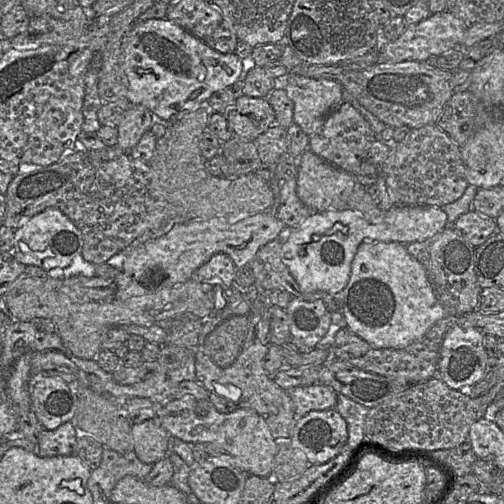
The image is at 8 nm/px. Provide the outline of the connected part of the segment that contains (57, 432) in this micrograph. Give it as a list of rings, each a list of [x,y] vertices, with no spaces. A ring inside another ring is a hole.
[[[70,422],[54,430],[43,428],[34,453],[41,457],[71,455],[74,454],[77,439],[76,430]]]

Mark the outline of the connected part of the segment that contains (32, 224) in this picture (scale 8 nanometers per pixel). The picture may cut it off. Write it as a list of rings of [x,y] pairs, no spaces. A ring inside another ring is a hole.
[[[50,207],[32,216],[14,230],[13,257],[25,266],[38,266],[45,271],[69,266],[82,250],[82,235],[73,221],[60,209]]]

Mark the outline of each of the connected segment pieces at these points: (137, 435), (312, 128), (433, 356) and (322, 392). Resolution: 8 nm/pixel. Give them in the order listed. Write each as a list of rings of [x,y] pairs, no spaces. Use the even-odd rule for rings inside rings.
[[[157,417],[139,424],[132,424],[131,435],[134,452],[145,464],[155,464],[167,457],[169,433],[160,425]]]
[[[289,73],[280,84],[293,102],[294,123],[308,136],[317,133],[325,117],[343,102],[343,87],[335,80]]]
[[[447,315],[436,322],[423,337],[401,349],[372,347],[347,327],[341,327],[335,335],[331,357],[366,372],[395,378],[403,383],[418,384],[438,375],[439,353],[444,335],[459,317]]]
[[[321,383],[299,386],[288,392],[297,418],[305,416],[310,411],[334,408],[337,403],[337,393],[331,387]]]

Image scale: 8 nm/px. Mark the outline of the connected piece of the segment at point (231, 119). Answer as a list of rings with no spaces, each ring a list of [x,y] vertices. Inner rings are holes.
[[[241,93],[225,116],[232,135],[243,140],[255,141],[275,124],[275,113],[267,98],[248,97]]]

